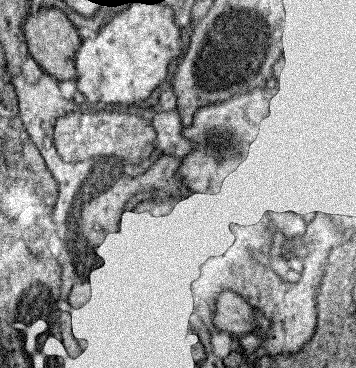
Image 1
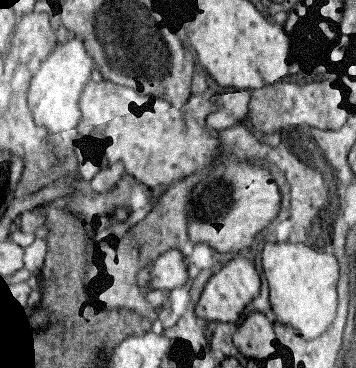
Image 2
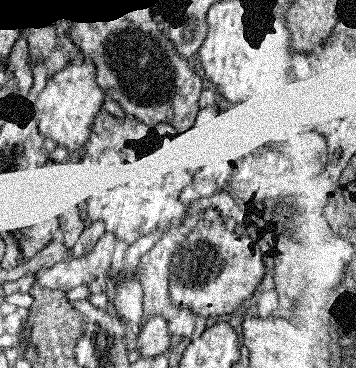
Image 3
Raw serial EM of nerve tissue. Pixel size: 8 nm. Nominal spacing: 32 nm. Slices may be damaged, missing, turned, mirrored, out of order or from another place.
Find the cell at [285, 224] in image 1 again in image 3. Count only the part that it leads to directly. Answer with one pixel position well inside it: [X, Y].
[90, 238]

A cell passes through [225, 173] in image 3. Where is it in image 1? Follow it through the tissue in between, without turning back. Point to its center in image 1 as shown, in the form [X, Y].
[167, 126]

